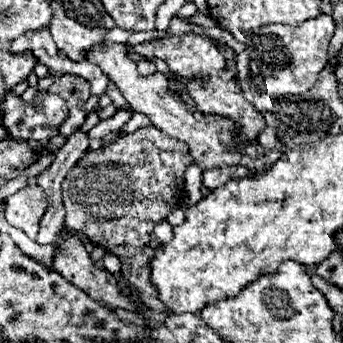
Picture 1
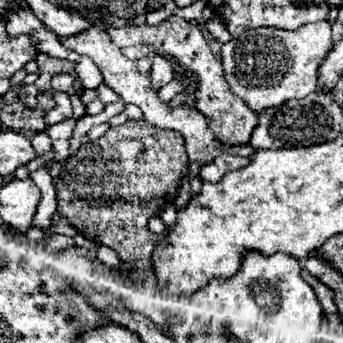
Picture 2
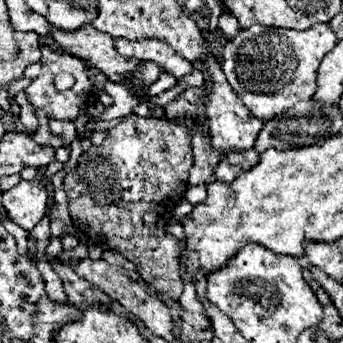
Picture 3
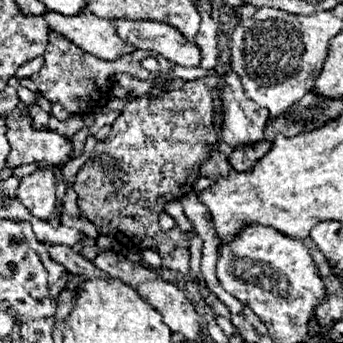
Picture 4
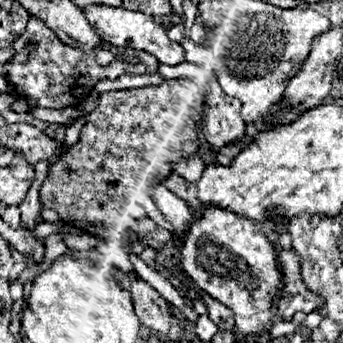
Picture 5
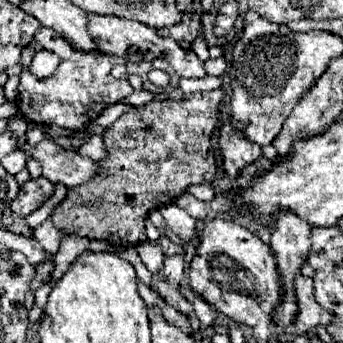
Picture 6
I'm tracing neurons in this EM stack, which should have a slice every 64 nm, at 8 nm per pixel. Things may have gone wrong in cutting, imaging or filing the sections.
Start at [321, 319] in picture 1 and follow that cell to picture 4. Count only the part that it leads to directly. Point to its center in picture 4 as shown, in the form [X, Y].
[273, 275]

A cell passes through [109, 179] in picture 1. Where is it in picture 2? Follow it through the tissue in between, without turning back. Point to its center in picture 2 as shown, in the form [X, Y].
[109, 188]

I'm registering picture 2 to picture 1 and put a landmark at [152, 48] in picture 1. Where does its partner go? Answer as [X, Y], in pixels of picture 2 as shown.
[143, 40]

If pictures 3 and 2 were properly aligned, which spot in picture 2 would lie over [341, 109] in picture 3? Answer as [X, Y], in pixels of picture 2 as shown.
[336, 108]

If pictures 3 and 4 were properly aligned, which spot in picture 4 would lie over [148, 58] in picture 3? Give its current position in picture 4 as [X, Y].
[155, 48]

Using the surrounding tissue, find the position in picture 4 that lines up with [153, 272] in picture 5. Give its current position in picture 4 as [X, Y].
[181, 282]

